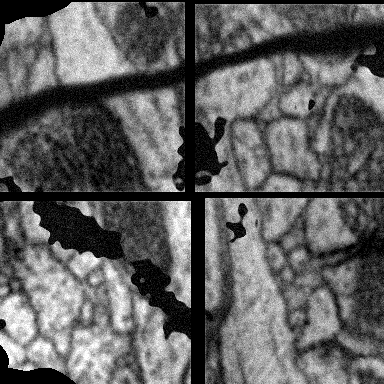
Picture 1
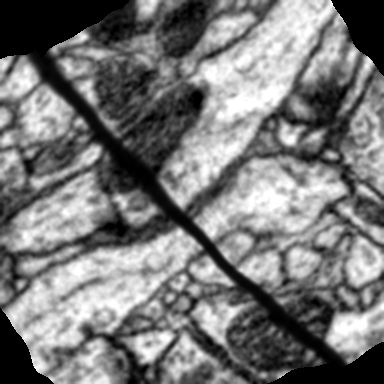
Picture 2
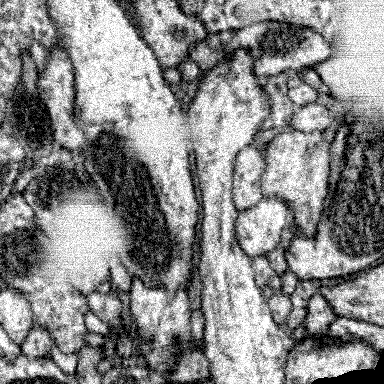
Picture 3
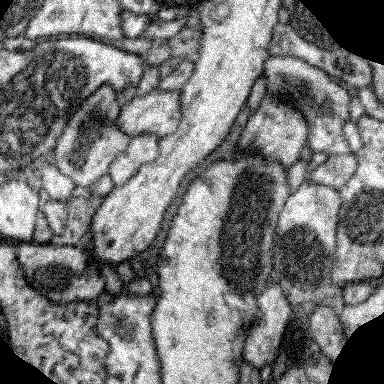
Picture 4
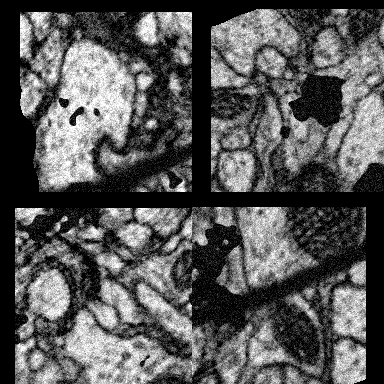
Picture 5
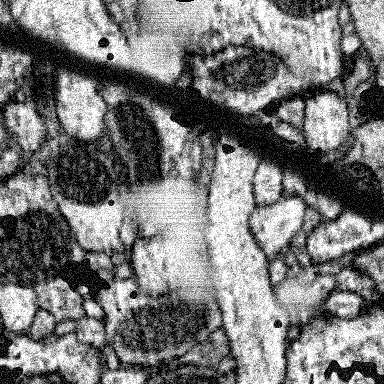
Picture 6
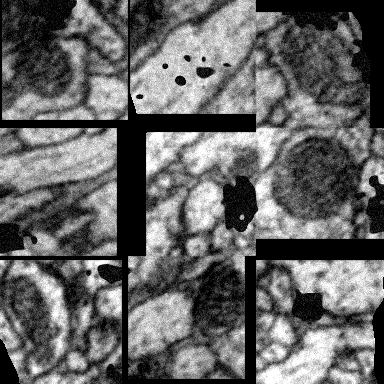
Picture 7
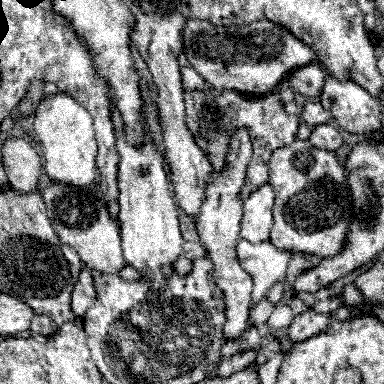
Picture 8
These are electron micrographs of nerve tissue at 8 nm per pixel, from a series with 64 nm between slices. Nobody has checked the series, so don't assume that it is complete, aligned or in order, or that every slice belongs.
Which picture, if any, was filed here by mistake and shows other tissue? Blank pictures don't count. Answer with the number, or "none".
5

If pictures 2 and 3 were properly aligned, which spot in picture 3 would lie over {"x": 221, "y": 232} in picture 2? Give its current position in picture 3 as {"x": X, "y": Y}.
{"x": 226, "y": 170}

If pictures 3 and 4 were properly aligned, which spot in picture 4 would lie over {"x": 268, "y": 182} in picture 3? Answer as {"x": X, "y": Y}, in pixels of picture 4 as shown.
{"x": 114, "y": 151}

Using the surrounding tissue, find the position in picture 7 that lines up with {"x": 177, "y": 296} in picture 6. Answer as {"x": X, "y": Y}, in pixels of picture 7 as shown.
{"x": 292, "y": 61}

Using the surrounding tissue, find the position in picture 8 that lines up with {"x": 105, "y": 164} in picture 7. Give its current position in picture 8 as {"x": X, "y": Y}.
{"x": 202, "y": 245}

